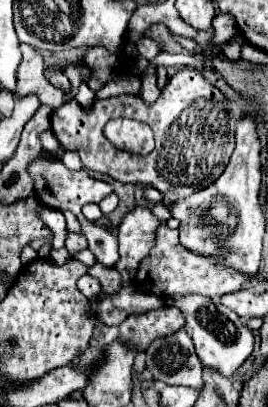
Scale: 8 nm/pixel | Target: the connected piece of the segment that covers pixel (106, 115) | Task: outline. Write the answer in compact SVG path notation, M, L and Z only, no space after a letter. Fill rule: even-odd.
M195 69L177 71L161 89L159 101L151 107L145 105L139 95L97 99L91 111L85 111L75 99L69 99L51 113L51 129L63 149L79 153L87 169L105 173L121 183L151 185L169 201L179 201L211 185L211 181L223 173L235 147L235 123L229 115L227 97ZM117 117L149 123L155 133L153 153L130 157L130 152L115 149L107 137L103 137L103 125Z

